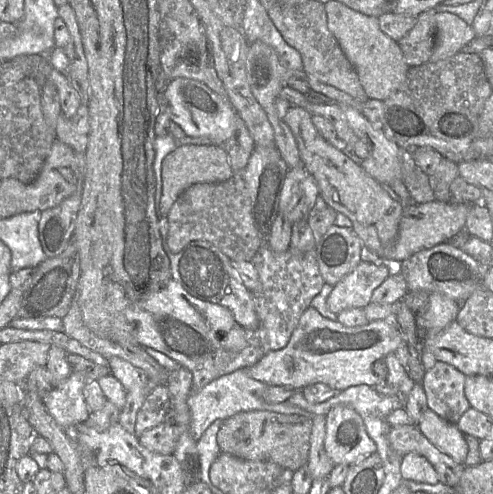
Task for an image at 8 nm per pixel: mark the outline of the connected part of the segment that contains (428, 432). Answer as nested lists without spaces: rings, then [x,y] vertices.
[[[428,408],[420,417],[417,427],[441,452],[451,456],[459,464],[464,463],[468,445],[455,423],[443,419]]]

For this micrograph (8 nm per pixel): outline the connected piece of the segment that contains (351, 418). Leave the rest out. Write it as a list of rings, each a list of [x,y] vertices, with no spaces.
[[[338,405],[326,415],[325,450],[334,465],[353,465],[377,452],[360,415],[351,407]]]

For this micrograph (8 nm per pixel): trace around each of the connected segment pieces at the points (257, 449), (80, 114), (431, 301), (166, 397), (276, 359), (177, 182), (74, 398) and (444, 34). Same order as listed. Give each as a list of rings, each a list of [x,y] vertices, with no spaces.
[[[266,410],[239,412],[225,420],[217,432],[220,452],[245,460],[270,461],[286,471],[308,463],[312,416],[281,414]]]
[[[82,104],[72,117],[60,114],[57,120],[56,137],[69,145],[76,154],[86,152],[90,131],[89,106]]]
[[[440,293],[429,294],[426,307],[415,314],[419,339],[438,332],[456,321],[460,306]]]
[[[159,384],[152,388],[145,396],[135,422],[134,435],[138,438],[144,431],[163,422],[170,411],[170,394],[166,384]]]
[[[309,307],[300,317],[286,346],[266,353],[248,368],[248,375],[273,386],[303,389],[324,383],[339,392],[352,385],[377,385],[386,374],[385,357],[396,352],[402,336],[395,318],[372,321],[364,326],[347,327],[324,317]]]
[[[214,144],[178,145],[163,160],[161,168],[162,192],[159,211],[166,217],[177,198],[191,185],[196,183],[217,183],[232,177],[233,171],[226,150]]]
[[[72,371],[66,381],[54,387],[43,399],[49,414],[65,431],[75,429],[89,418],[84,397],[86,383],[81,373]]]
[[[437,12],[435,20],[436,39],[429,58],[431,62],[444,60],[455,55],[475,37],[472,25],[454,13]]]

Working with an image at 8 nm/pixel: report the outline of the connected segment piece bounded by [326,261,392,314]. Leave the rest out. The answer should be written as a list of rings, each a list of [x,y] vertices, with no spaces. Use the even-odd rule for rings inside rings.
[[[361,261],[349,274],[333,286],[327,307],[338,314],[347,308],[364,308],[371,303],[373,292],[388,277],[389,264]]]

